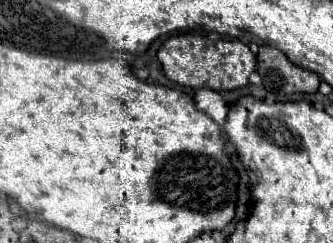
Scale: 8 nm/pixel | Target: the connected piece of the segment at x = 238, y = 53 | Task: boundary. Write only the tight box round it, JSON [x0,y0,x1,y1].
[157,33,257,91]

